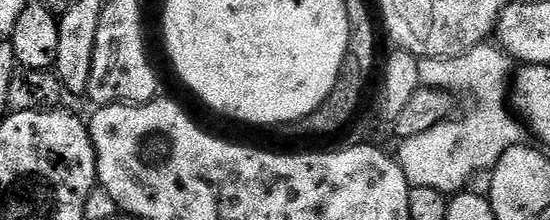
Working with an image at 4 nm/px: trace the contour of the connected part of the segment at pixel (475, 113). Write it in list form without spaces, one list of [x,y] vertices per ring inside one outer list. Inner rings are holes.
[[[485,42],[479,44],[467,60],[468,69],[452,68],[448,76],[438,77],[434,84],[445,90],[469,88],[476,92],[476,104],[469,106],[465,116],[443,120],[426,130],[426,134],[399,141],[398,163],[411,187],[427,186],[445,194],[459,193],[475,172],[491,169],[498,150],[525,143],[526,129],[506,103],[510,96],[510,77],[514,72],[512,57],[495,43]]]

